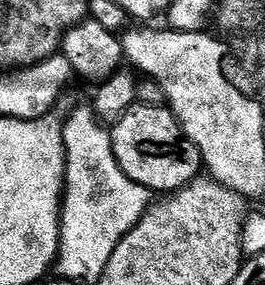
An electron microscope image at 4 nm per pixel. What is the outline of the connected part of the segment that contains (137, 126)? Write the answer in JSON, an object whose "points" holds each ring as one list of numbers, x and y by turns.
{"points":[[162,105,130,106,112,125,114,157,124,175,158,195,186,188,203,172,203,159,196,143,186,137,180,122]]}

